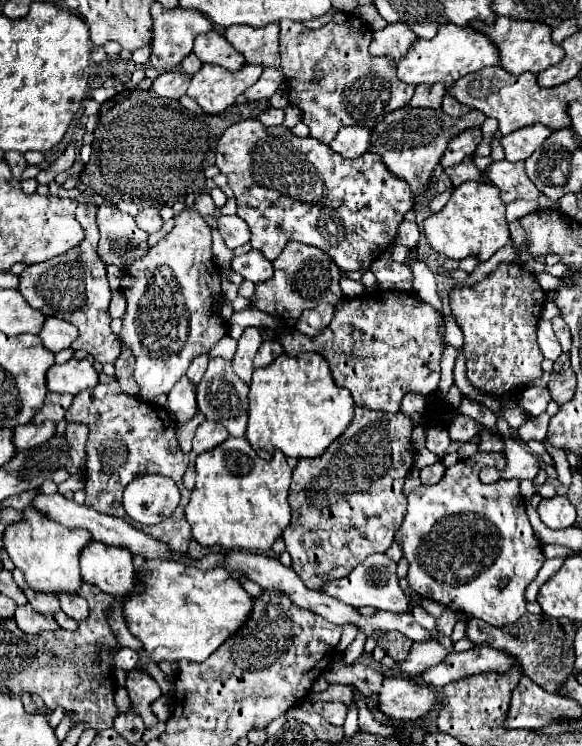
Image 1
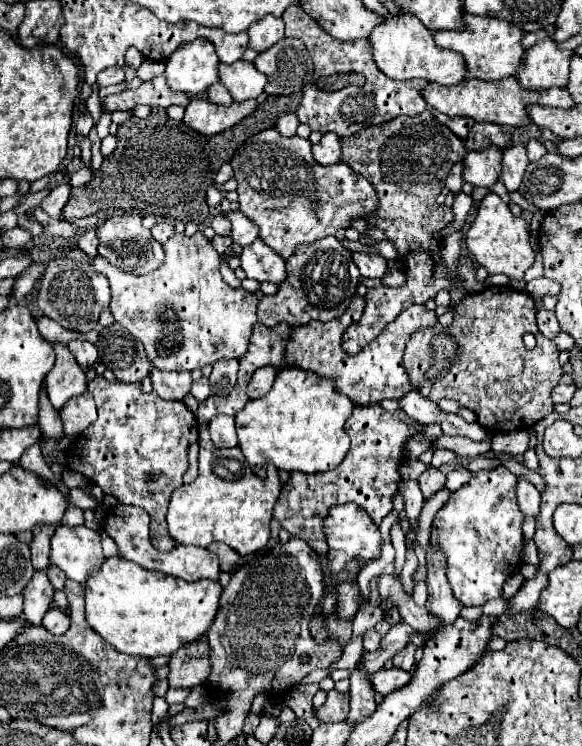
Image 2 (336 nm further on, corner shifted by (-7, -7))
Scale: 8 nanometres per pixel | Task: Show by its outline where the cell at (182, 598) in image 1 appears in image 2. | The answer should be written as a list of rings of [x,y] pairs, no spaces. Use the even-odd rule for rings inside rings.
[[[120,556],[106,558],[102,568],[88,578],[84,588],[86,588],[88,624],[104,640],[108,640],[118,652],[146,656],[146,658],[172,656],[176,652],[176,648],[184,646],[186,642],[202,638],[208,632],[208,628],[212,626],[216,612],[220,610],[220,592],[222,592],[222,586],[214,580],[186,582],[186,580],[180,580],[174,576],[164,576],[160,572],[152,572],[148,568],[140,568],[138,564],[132,564]]]

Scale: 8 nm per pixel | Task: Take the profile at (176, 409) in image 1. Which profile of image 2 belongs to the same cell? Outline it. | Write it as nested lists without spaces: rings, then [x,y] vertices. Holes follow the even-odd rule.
[[[152,368],[150,380],[156,394],[164,400],[184,400],[184,396],[190,394],[192,386],[190,372],[162,372]]]

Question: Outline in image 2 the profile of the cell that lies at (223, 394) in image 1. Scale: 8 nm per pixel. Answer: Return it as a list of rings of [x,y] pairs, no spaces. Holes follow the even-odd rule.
[[[236,358],[214,362],[212,374],[210,374],[212,394],[228,394],[228,392],[232,392],[234,384],[236,384],[236,372],[238,372],[238,360]]]

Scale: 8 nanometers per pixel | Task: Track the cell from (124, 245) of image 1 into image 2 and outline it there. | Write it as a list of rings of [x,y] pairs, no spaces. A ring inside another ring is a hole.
[[[122,214],[122,216],[112,216],[104,220],[98,230],[98,254],[104,256],[112,266],[130,272],[130,274],[148,274],[154,268],[158,268],[164,262],[164,250],[162,246],[152,238],[150,230],[142,226],[142,218],[132,214]]]

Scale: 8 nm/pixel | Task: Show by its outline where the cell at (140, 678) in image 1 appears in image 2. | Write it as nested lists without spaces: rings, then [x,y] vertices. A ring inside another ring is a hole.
[[[200,638],[188,646],[182,646],[170,658],[170,688],[190,688],[196,684],[204,684],[210,674],[208,660],[208,638]]]

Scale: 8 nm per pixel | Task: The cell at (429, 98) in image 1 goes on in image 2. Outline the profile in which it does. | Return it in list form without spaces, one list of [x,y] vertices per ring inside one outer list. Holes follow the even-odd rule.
[[[432,110],[432,116],[436,116],[436,120],[440,120],[440,124],[448,126],[462,140],[464,140],[464,136],[468,136],[468,132],[470,132],[470,128],[474,124],[474,120],[464,120],[464,118],[458,118],[458,116],[456,118],[450,118],[450,116],[444,116],[444,114],[436,112],[436,110]]]

